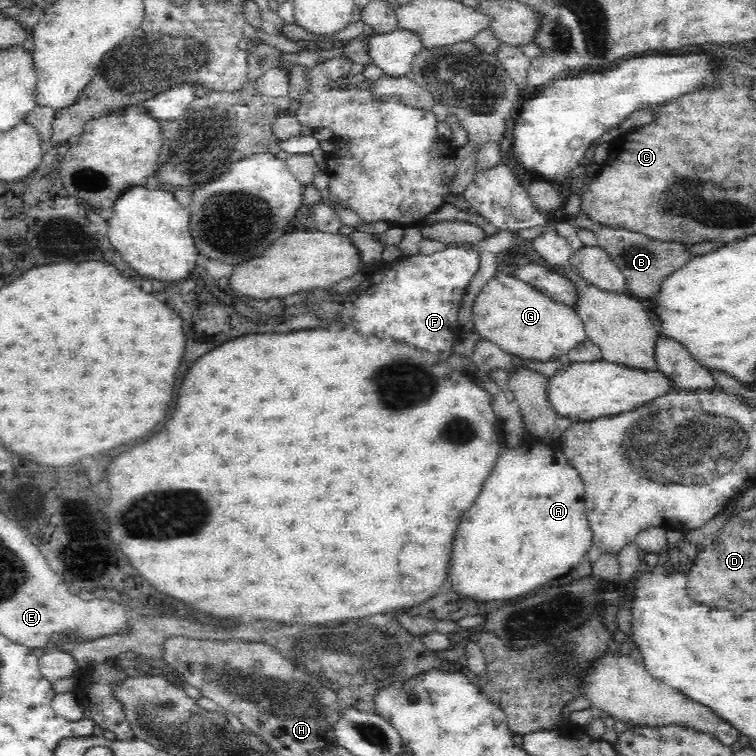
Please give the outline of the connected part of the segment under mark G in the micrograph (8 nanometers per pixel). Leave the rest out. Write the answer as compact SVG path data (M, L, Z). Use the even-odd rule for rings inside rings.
M497 272L486 282L472 306L472 320L474 326L471 330L478 334L479 340L486 340L499 346L504 352L513 353L520 358L539 360L540 362L563 359L564 355L574 348L580 340L586 338L581 318L572 309L552 301L544 293L536 290L531 284L520 280L517 276Z

